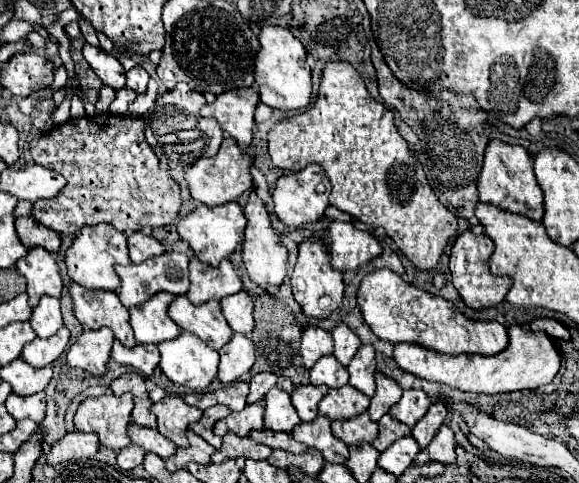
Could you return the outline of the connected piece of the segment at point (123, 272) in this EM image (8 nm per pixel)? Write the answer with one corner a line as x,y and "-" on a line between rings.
163,253
155,259
147,259
139,265
131,263
125,267
117,267
117,275
121,277
121,291
119,291
119,299
121,303
129,309
129,307
137,307
145,301
149,301
155,293
161,291
169,291
173,295
185,295
189,289
189,257
185,253

